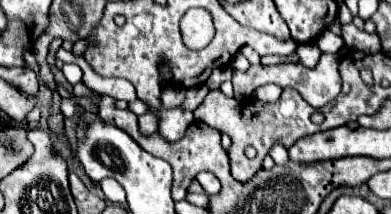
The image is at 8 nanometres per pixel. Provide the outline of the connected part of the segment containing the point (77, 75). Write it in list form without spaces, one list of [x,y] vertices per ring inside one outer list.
[[[63,64],[63,74],[65,74],[65,78],[67,78],[71,84],[81,82],[81,76],[83,76],[83,72],[81,72],[81,68],[79,68],[77,64]]]

